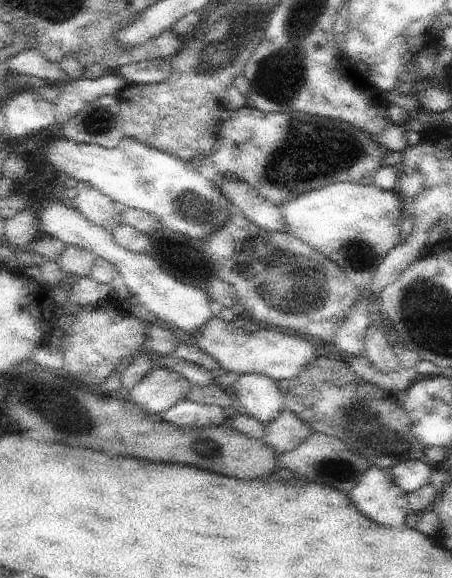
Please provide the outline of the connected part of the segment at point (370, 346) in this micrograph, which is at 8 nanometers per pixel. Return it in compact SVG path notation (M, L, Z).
M369 324L367 332L365 332L365 338L363 338L363 346L365 346L365 356L379 370L383 370L383 372L401 370L401 364L397 362L397 356L391 352L393 346L389 346L385 342L385 334L383 334L381 324L379 326Z

